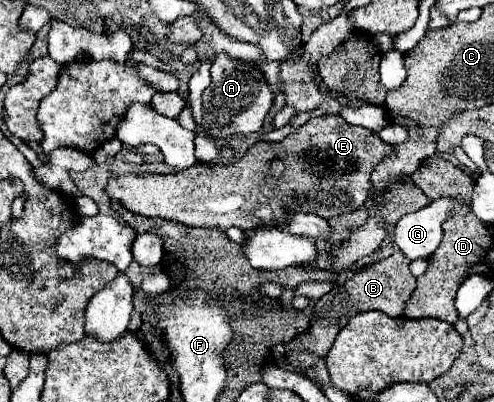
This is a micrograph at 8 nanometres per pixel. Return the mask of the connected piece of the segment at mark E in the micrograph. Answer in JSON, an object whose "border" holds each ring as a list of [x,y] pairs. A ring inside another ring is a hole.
{"border":[[[325,114],[311,118],[281,142],[253,144],[235,164],[197,162],[183,172],[165,176],[111,176],[105,194],[141,216],[157,216],[187,226],[221,230],[237,226],[251,230],[267,224],[283,224],[289,210],[305,210],[323,218],[357,210],[365,204],[369,174],[381,154],[385,154],[385,142],[375,132],[351,126],[337,114]],[[275,158],[281,158],[285,164],[285,174],[279,180],[267,176],[267,168]]]}

